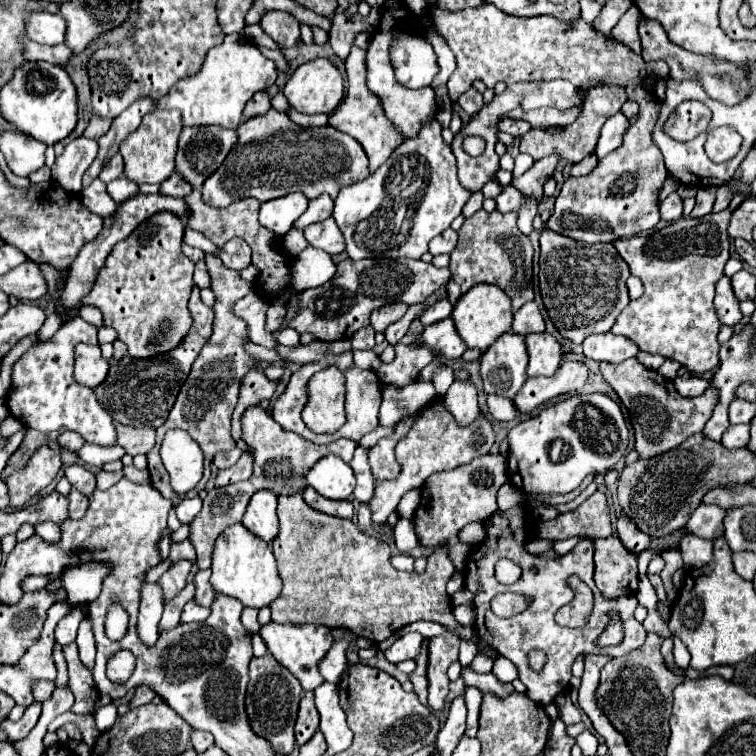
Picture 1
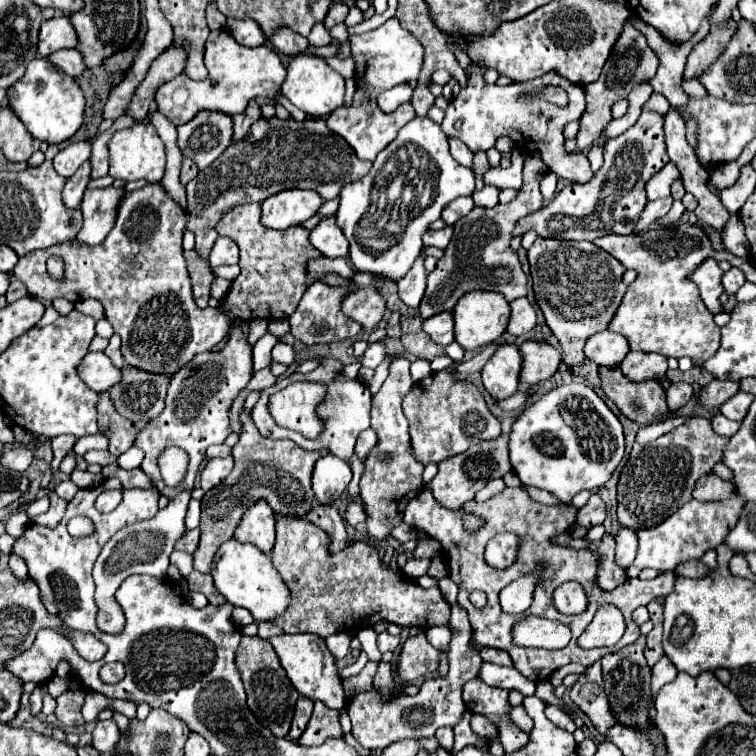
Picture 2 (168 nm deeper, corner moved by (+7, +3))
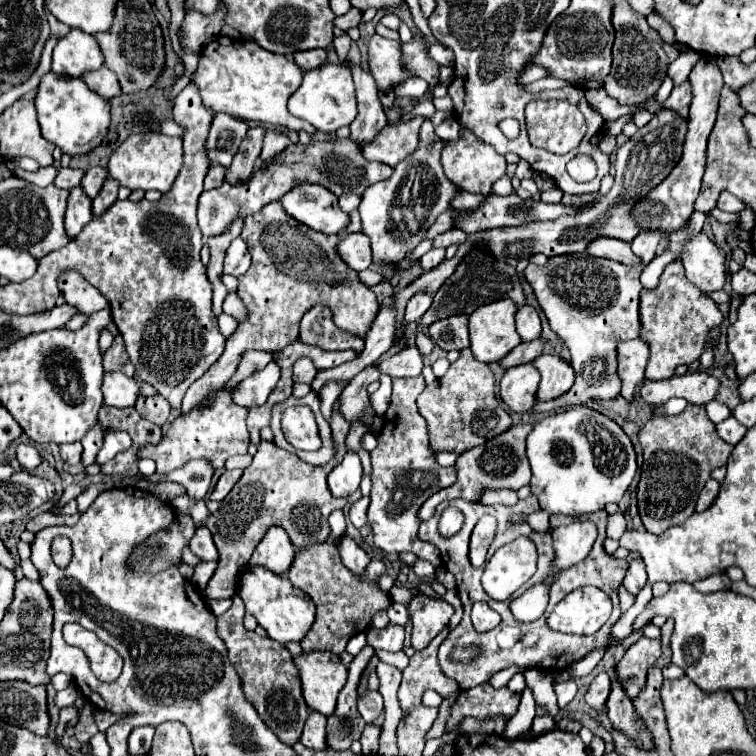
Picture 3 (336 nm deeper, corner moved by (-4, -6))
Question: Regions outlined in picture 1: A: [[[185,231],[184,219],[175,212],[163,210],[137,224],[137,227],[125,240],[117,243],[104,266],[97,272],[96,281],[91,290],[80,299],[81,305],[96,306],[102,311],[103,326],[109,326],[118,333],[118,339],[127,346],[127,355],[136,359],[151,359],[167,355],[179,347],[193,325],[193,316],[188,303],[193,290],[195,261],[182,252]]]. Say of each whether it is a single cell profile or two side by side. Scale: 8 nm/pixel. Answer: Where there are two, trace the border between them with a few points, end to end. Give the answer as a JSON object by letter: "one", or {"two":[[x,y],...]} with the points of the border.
{"A":"one"}

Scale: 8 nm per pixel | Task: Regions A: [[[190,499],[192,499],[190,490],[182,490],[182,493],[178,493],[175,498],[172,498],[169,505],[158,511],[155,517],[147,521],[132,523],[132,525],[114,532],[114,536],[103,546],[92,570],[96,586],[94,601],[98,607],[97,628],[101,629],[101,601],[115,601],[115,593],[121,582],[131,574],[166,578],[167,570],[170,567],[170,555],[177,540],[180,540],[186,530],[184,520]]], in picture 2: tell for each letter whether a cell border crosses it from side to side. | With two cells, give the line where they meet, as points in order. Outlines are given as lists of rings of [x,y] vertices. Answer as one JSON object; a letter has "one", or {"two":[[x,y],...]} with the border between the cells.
{"A":"one"}

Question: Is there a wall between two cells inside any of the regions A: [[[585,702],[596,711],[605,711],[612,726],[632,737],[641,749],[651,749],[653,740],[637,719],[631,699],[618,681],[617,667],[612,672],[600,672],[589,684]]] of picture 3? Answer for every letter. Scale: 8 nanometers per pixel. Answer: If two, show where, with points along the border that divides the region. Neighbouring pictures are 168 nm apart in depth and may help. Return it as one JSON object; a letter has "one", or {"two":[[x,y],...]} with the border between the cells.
{"A":{"two":[[612,672],[610,689],[604,704],[605,710]]}}

